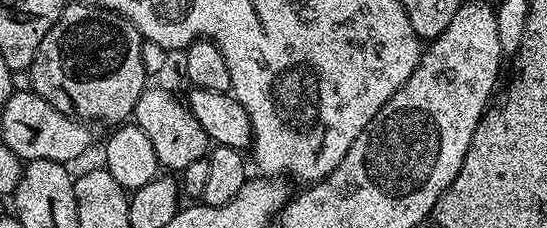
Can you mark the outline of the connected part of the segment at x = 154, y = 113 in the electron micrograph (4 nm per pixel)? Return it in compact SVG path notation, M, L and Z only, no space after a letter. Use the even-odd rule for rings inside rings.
M146 86L139 97L131 116L143 133L147 133L151 146L155 149L155 157L162 168L173 173L180 173L195 161L206 158L211 150L209 134L195 121L195 113L184 102L181 103L165 87Z

